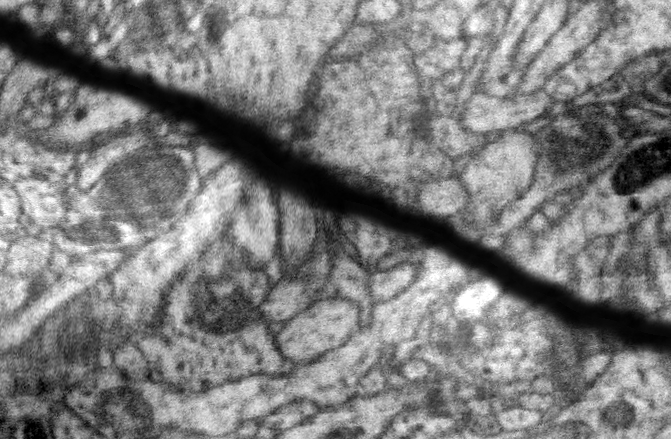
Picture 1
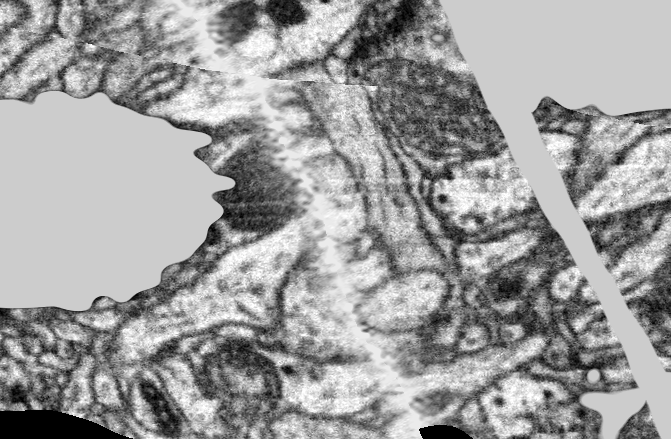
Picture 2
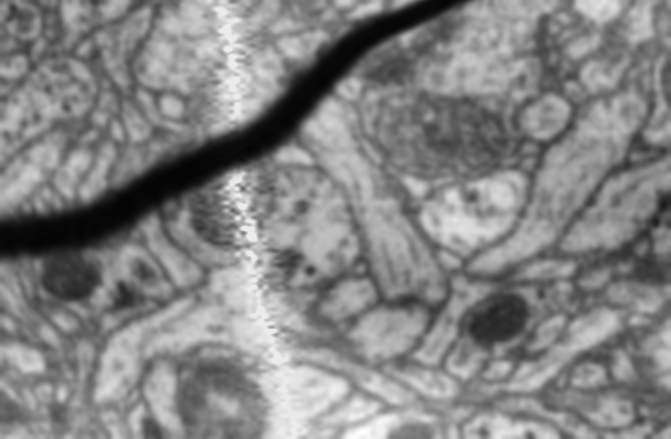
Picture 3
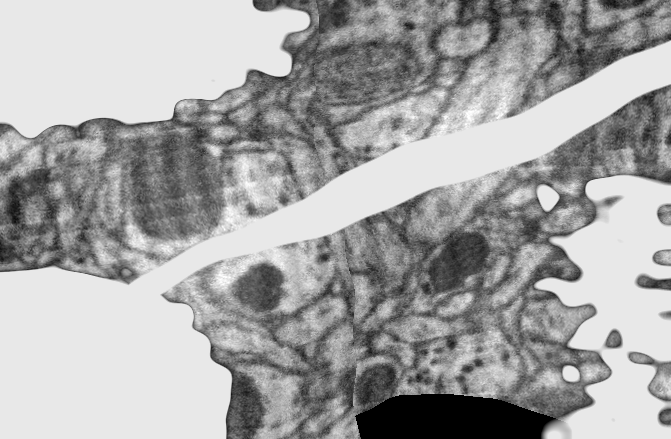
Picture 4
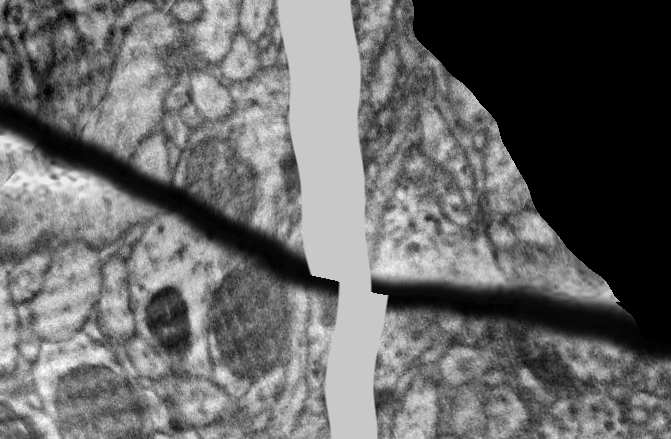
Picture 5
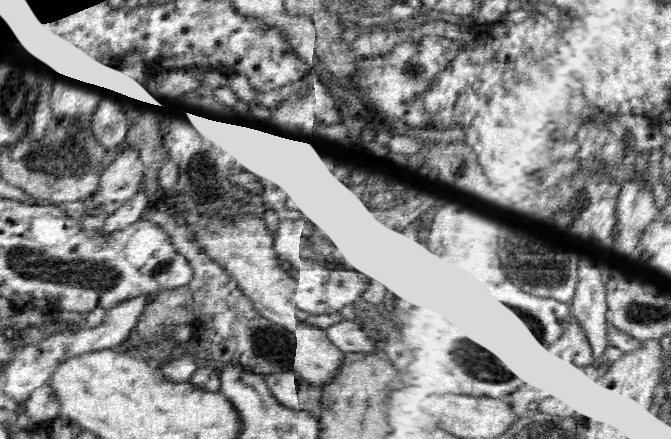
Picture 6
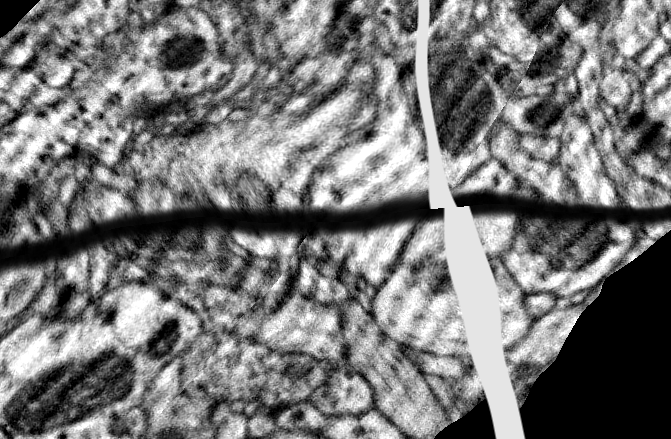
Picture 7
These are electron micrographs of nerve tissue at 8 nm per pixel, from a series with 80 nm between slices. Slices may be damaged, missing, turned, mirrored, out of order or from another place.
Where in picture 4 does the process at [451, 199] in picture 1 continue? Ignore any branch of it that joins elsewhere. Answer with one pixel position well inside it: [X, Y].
[467, 41]

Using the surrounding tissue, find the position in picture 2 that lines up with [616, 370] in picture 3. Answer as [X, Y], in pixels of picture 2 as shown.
[648, 315]

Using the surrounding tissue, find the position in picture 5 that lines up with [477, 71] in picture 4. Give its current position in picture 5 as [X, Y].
[162, 84]

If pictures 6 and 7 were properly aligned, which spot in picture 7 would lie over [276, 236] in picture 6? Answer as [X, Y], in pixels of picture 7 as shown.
[228, 240]

